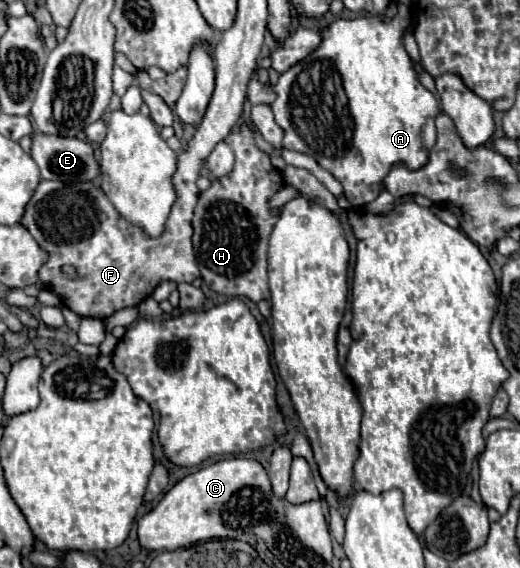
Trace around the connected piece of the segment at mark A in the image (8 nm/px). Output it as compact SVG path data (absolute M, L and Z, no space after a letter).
M368 17L368 19L352 19L352 21L344 21L344 19L338 19L334 21L324 33L324 41L320 43L320 47L310 55L306 57L304 61L296 63L294 67L290 67L288 71L284 71L278 79L278 83L274 85L274 91L276 91L276 101L272 103L272 111L276 115L276 123L286 131L284 135L284 141L282 145L286 149L294 149L294 151L300 151L300 153L306 153L310 157L316 159L316 163L320 167L324 167L326 171L330 171L344 187L344 197L352 203L352 207L364 207L368 203L372 203L380 191L382 191L382 181L384 177L390 173L392 165L394 163L402 163L404 167L408 169L420 169L422 165L426 165L428 161L428 153L430 149L434 147L436 143L436 125L434 125L434 119L436 115L440 113L440 107L438 107L438 101L436 97L418 81L416 77L416 71L412 67L412 59L408 57L406 49L402 47L402 31L394 29L392 23L384 23L382 19L374 19L374 17Z

